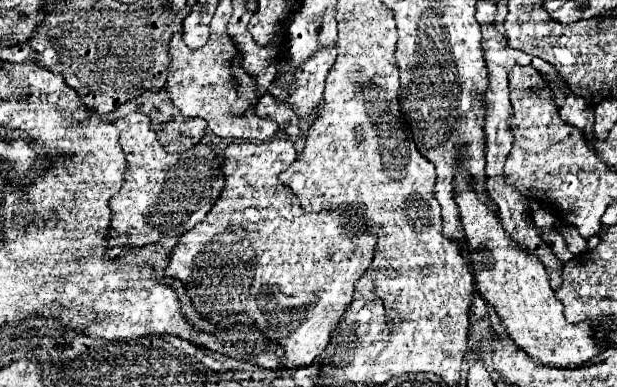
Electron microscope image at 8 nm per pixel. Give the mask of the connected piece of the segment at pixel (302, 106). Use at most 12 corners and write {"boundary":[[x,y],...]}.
{"boundary":[[335,46],[297,70],[297,88],[271,94],[291,102],[303,118],[321,102]]}

